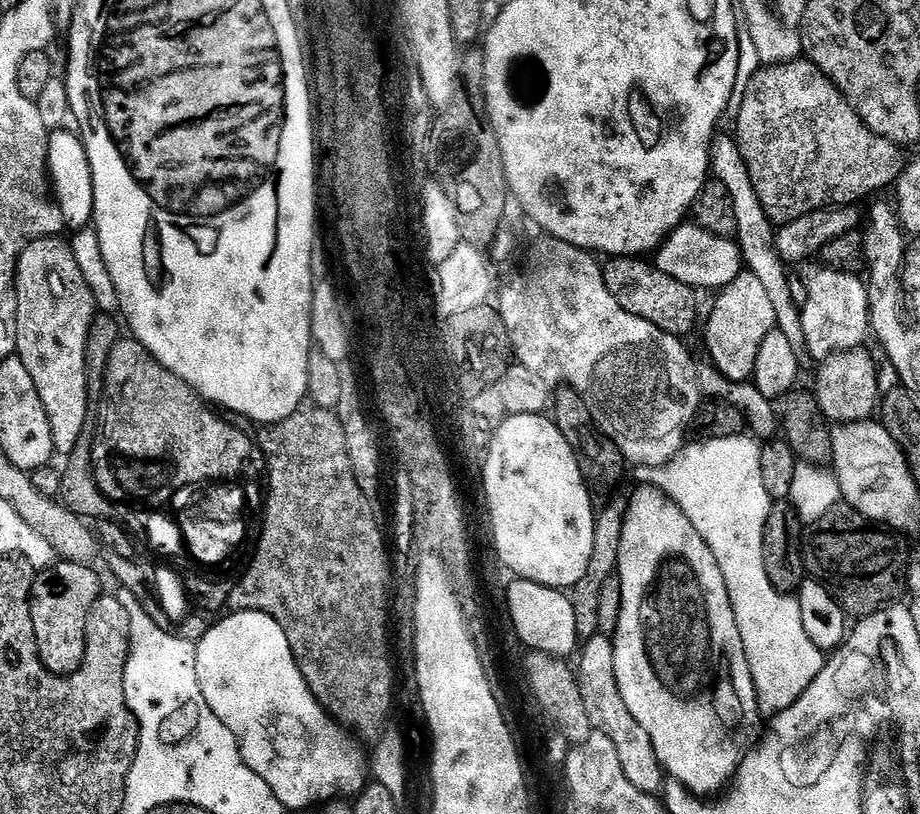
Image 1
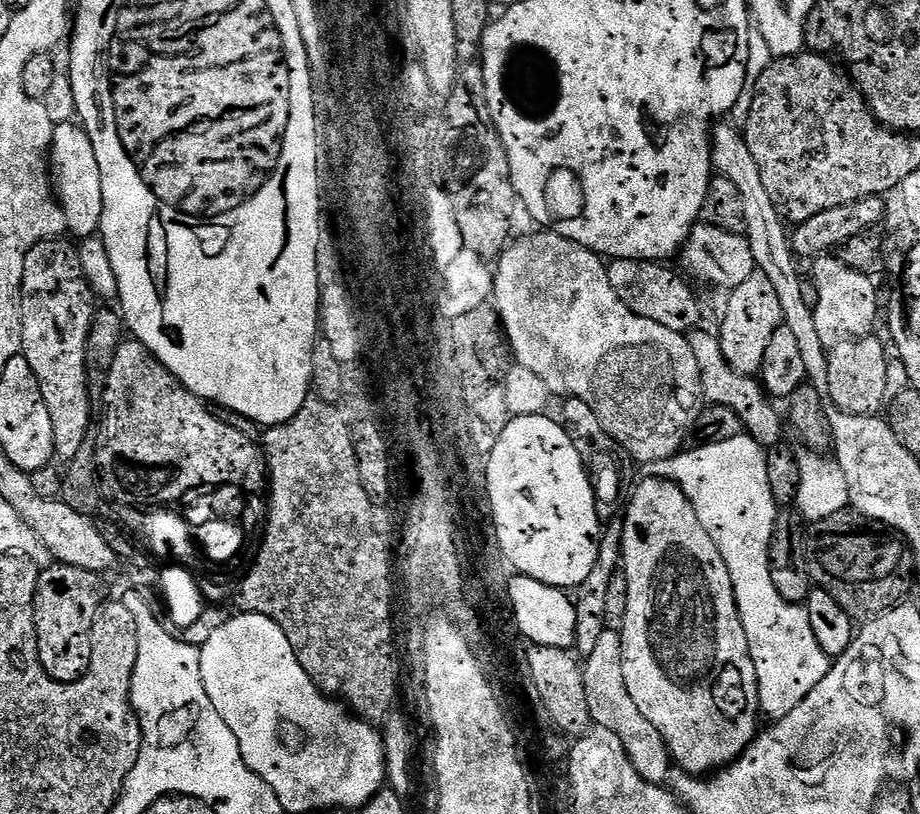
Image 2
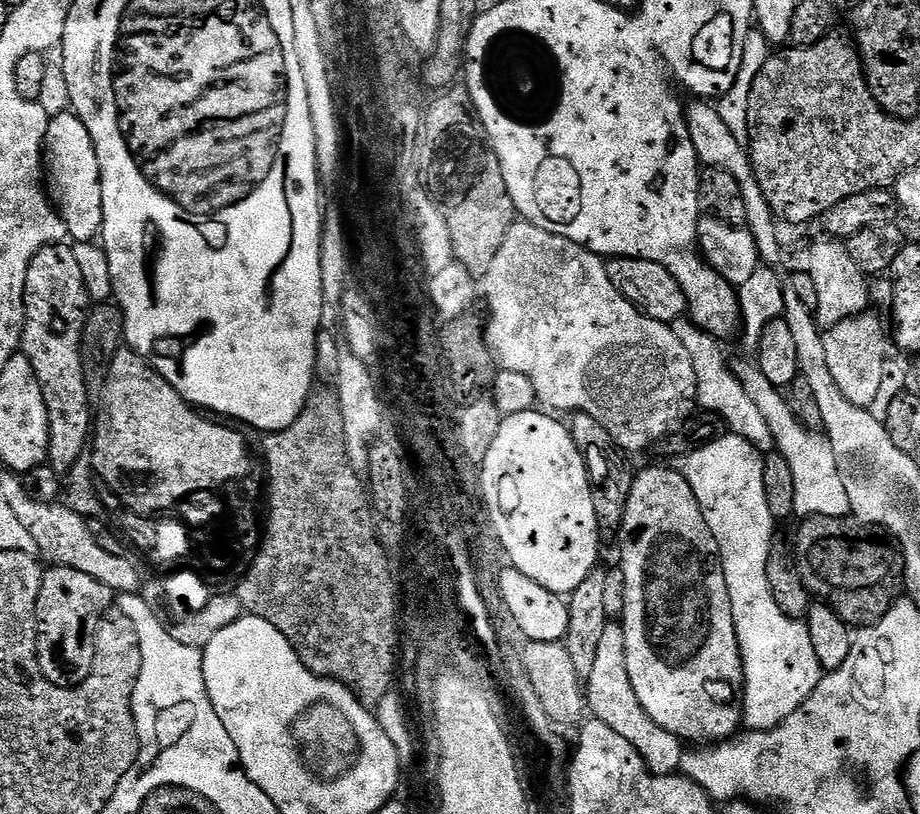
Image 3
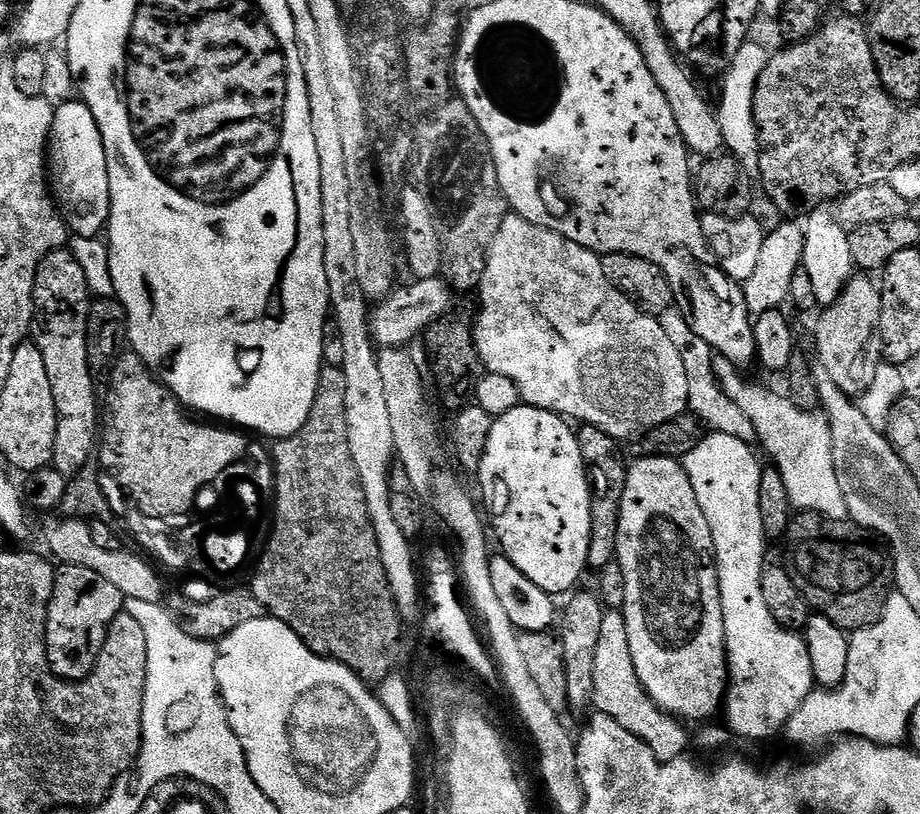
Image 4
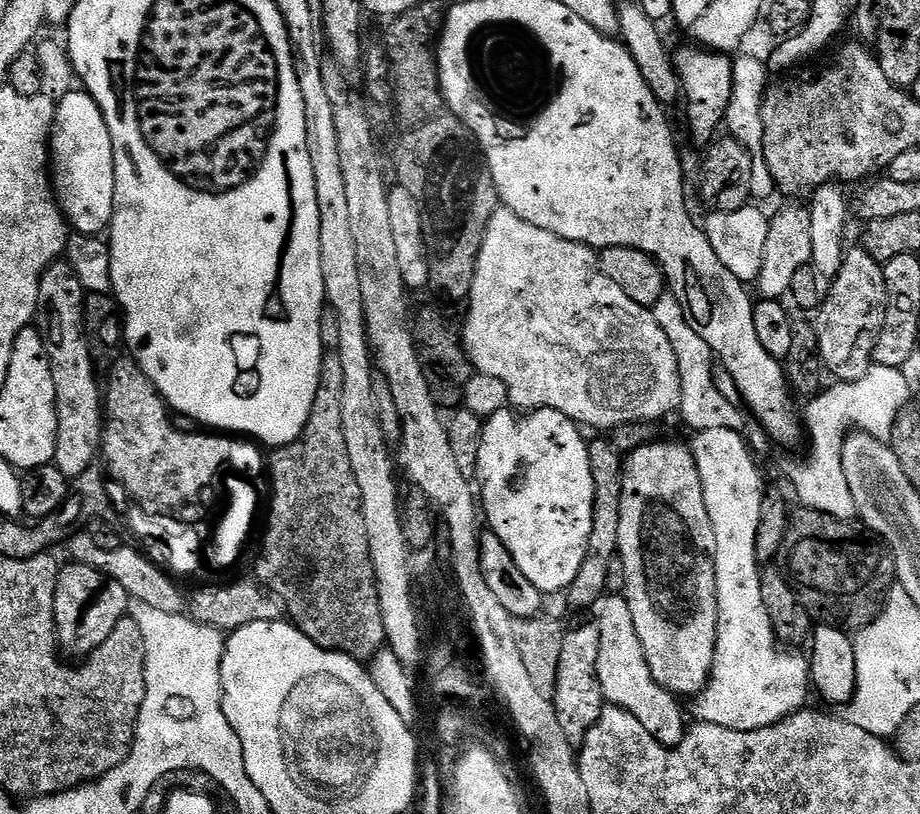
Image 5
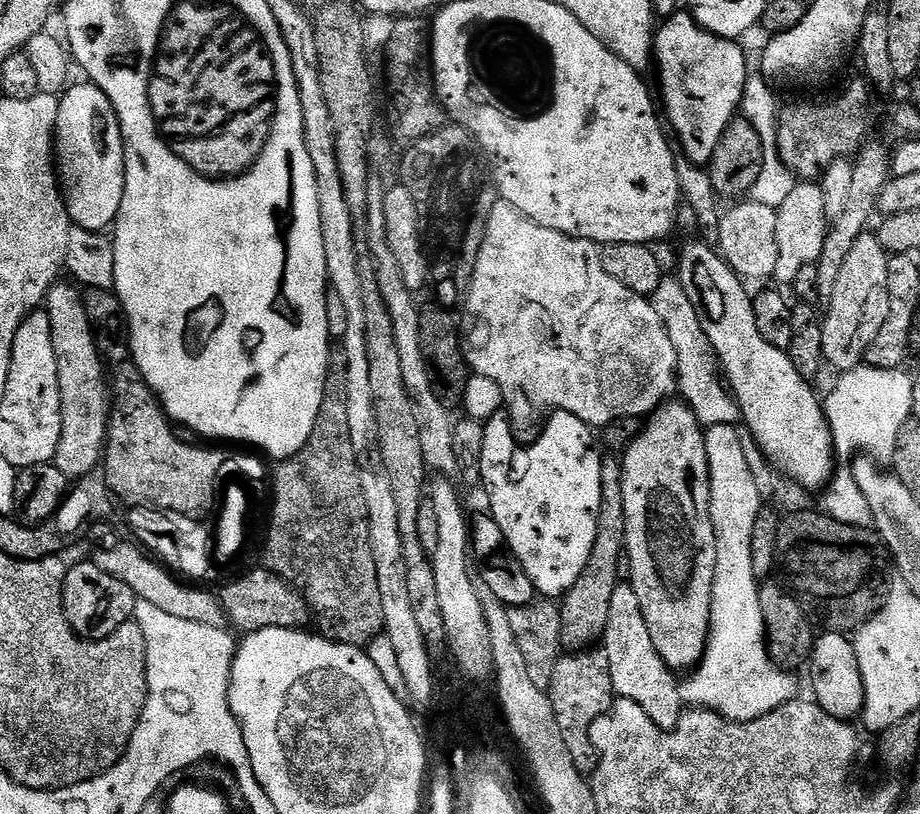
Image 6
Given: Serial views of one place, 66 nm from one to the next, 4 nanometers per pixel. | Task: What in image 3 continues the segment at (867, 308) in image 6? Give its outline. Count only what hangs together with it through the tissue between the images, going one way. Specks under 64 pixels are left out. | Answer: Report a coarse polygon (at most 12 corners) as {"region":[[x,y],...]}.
{"region":[[872,310],[827,329],[822,359],[843,396],[871,409],[890,359]]}

